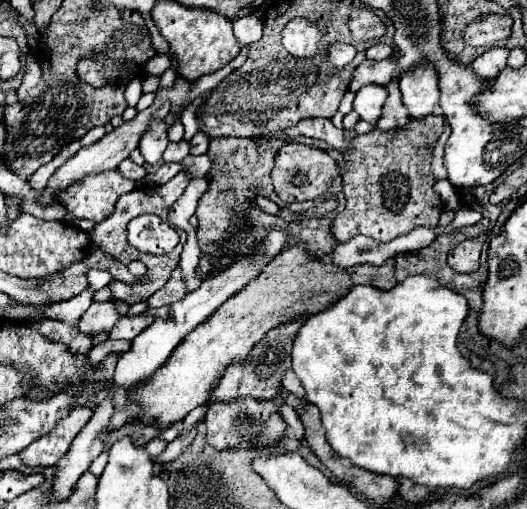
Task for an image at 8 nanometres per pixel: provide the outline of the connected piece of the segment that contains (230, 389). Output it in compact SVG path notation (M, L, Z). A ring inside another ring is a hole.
M294 320L294 322L288 322L288 324L282 324L274 330L270 330L248 354L246 362L244 364L234 364L226 370L222 382L218 384L218 388L212 392L208 404L214 404L214 402L230 402L234 398L246 398L246 396L252 396L252 398L262 398L262 400L268 400L268 398L276 398L278 390L280 390L280 380L282 380L282 374L290 368L290 348L292 348L292 340L298 332L298 328L302 326L302 320Z

